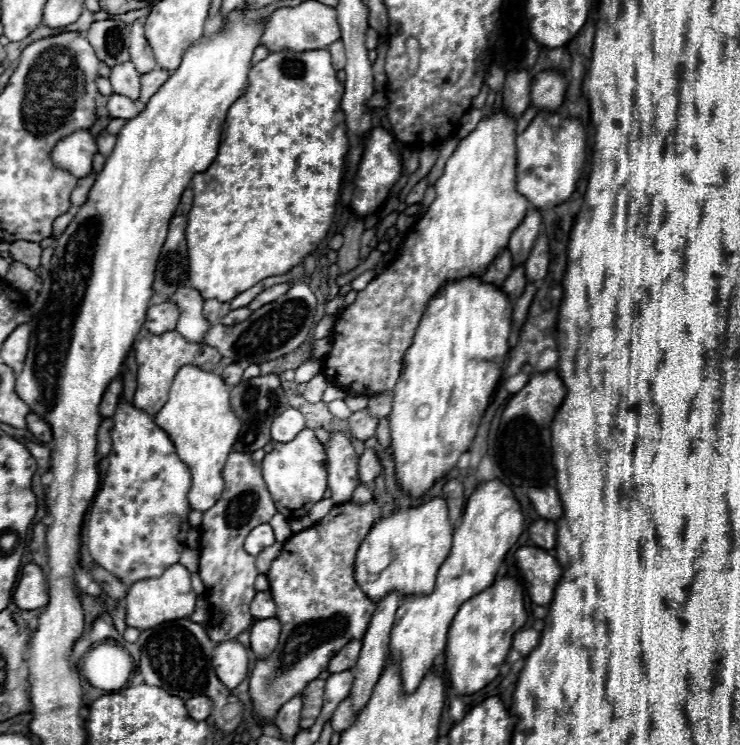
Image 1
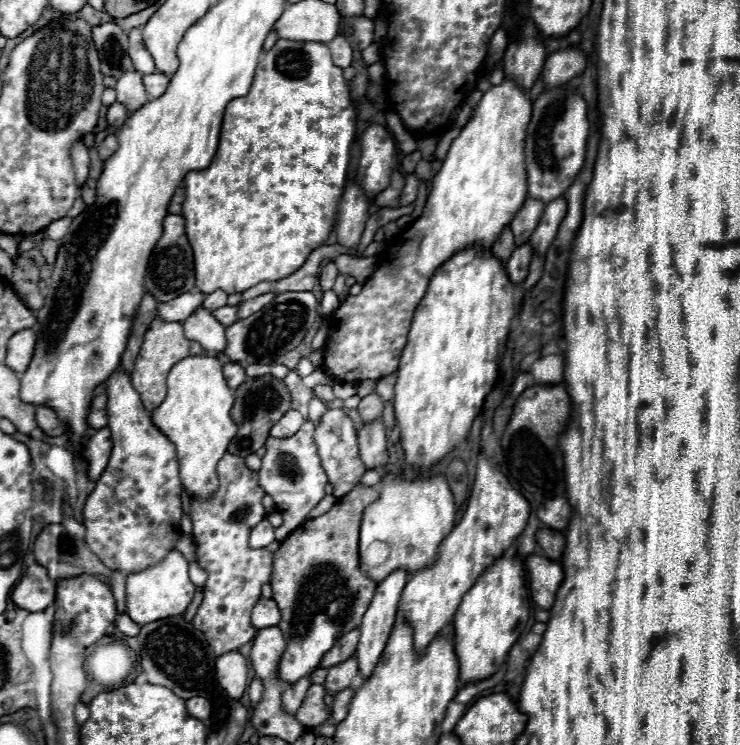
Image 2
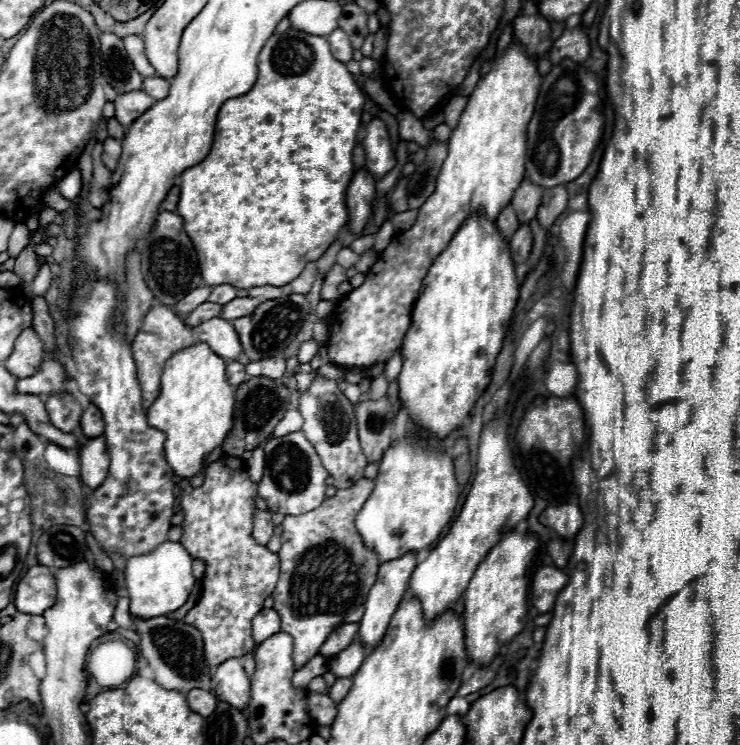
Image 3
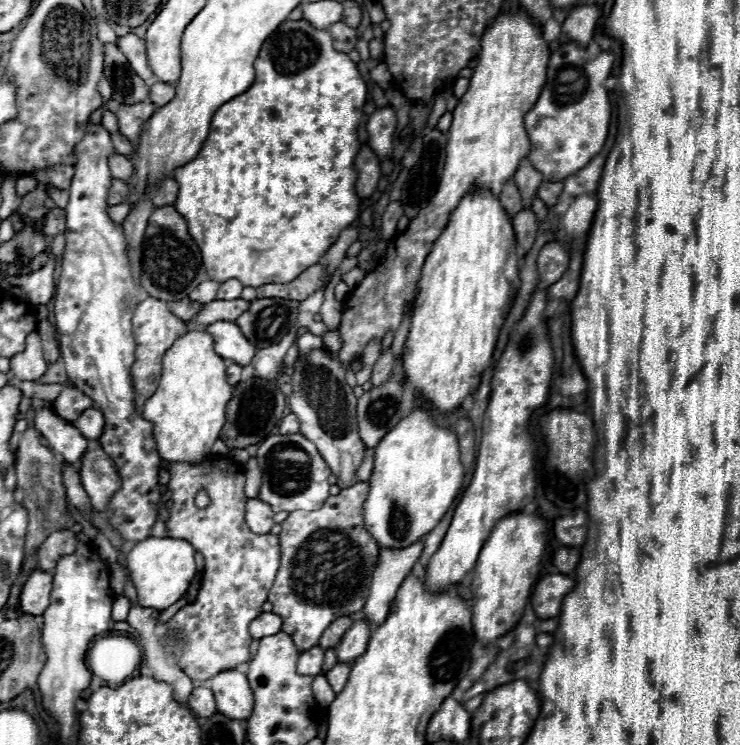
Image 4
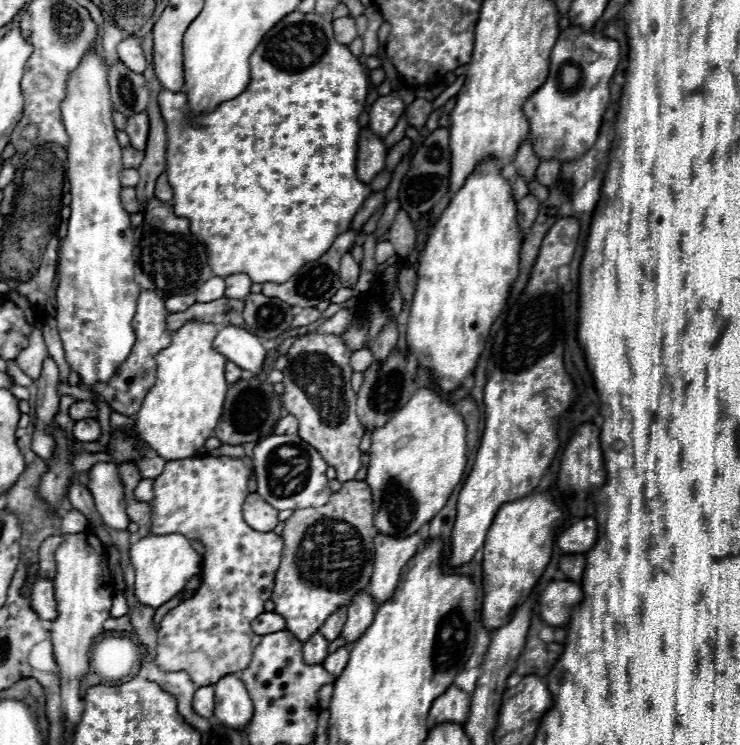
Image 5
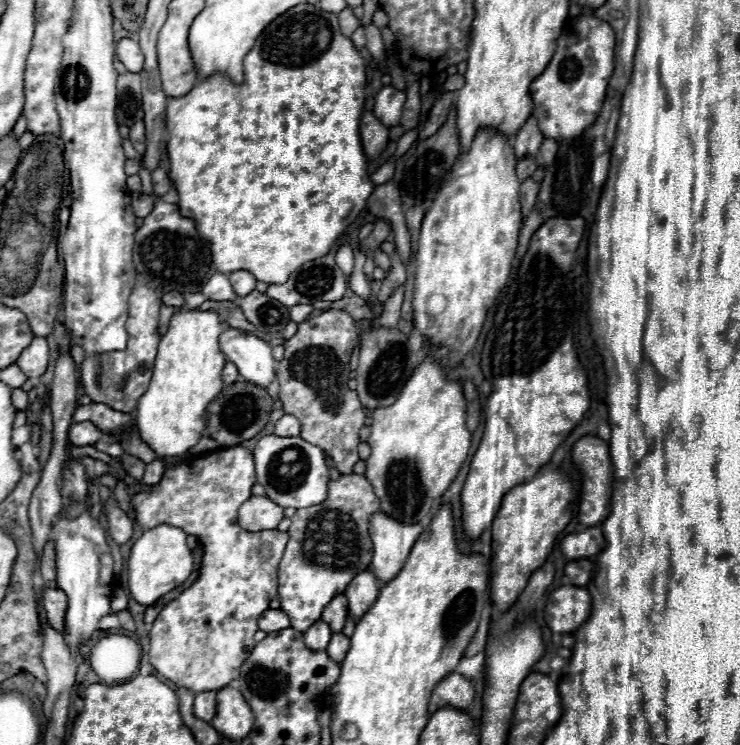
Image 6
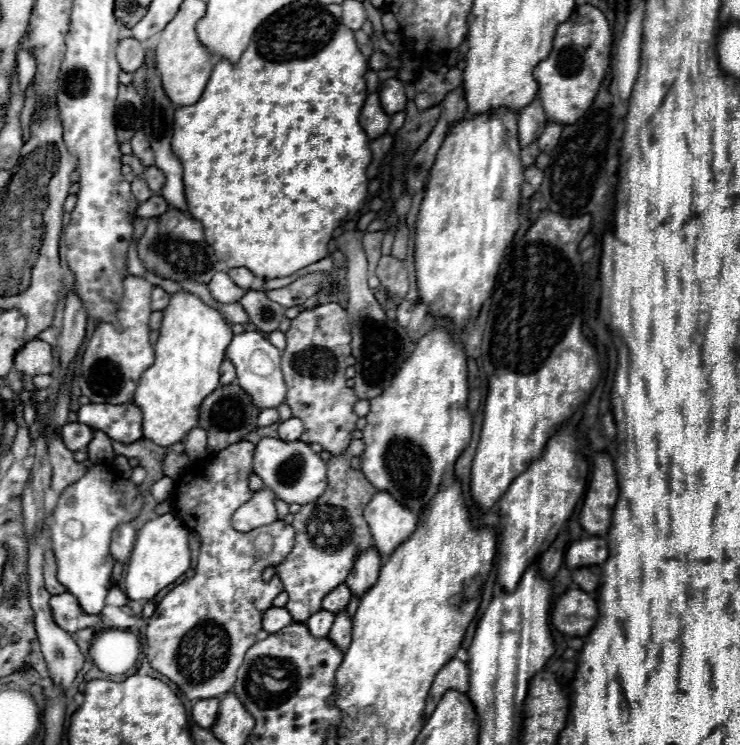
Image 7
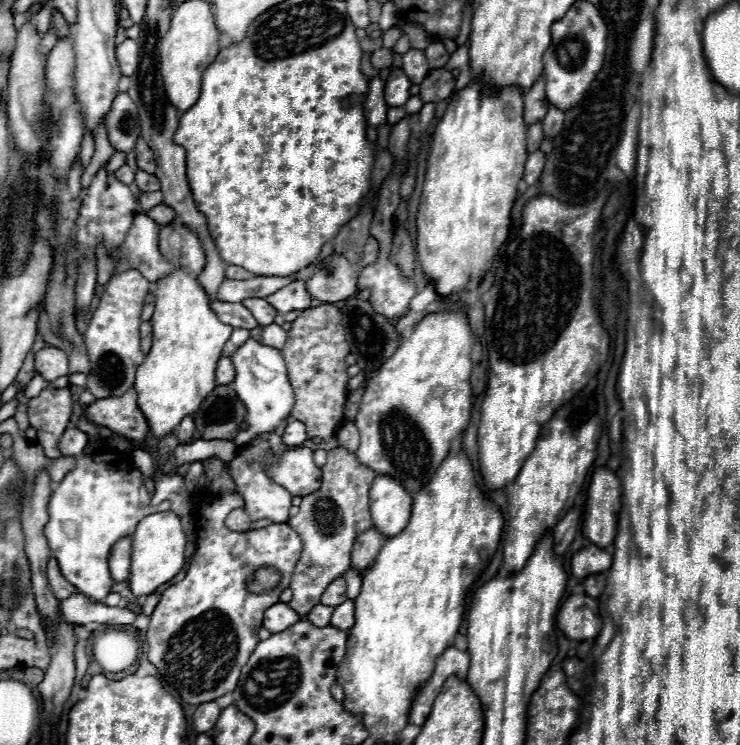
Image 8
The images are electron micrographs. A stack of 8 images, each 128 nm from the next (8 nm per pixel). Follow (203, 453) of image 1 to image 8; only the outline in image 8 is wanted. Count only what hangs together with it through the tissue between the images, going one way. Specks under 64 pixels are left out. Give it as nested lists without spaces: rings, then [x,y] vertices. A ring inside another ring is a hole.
[[[182,268],[172,276],[156,282],[156,310],[152,316],[152,348],[136,370],[134,390],[138,394],[138,406],[144,412],[150,432],[162,440],[172,434],[184,416],[192,416],[204,396],[216,388],[216,364],[222,356],[222,348],[232,334],[232,326],[218,320],[208,308],[208,298],[198,286],[192,274]]]

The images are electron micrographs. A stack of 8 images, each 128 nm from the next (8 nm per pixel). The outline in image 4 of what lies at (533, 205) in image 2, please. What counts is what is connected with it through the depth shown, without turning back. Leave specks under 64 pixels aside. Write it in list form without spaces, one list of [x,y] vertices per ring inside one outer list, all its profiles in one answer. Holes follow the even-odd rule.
[[[524,160],[524,162],[520,164],[520,168],[516,170],[514,182],[516,182],[518,190],[520,190],[524,208],[530,208],[530,206],[532,206],[532,200],[534,200],[538,188],[540,188],[542,180],[544,180],[544,178],[540,176],[540,172],[536,172],[536,170],[528,164],[528,160]]]

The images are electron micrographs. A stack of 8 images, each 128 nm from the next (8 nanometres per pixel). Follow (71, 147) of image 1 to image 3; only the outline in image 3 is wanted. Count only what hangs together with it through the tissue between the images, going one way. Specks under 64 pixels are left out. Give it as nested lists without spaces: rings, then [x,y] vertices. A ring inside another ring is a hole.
[[[74,166],[72,172],[68,172],[68,176],[64,176],[64,180],[60,180],[60,184],[56,184],[56,190],[64,198],[74,200],[78,196],[78,192],[82,190],[82,174],[80,174],[80,168]]]

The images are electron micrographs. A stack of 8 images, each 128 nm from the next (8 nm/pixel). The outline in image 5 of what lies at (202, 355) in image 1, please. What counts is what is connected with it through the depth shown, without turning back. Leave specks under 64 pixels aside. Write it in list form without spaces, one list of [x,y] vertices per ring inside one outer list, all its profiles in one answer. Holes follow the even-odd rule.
[[[140,292],[138,298],[138,308],[136,308],[136,316],[132,320],[132,328],[136,332],[136,344],[128,356],[128,360],[124,364],[120,364],[116,376],[108,382],[108,384],[96,384],[96,388],[92,388],[94,392],[102,394],[106,398],[106,402],[110,404],[110,408],[114,412],[120,412],[124,416],[132,416],[140,410],[144,396],[150,392],[150,388],[156,382],[156,354],[160,350],[164,350],[170,340],[172,340],[172,332],[166,326],[166,308],[164,308],[164,300],[160,300],[154,292]]]

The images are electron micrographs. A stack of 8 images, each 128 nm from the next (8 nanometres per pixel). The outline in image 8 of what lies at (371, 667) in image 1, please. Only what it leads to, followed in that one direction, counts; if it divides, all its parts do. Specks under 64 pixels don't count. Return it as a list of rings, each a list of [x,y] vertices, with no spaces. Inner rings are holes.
[[[376,476],[370,488],[370,514],[376,530],[392,538],[406,528],[412,514],[412,498],[390,476]]]

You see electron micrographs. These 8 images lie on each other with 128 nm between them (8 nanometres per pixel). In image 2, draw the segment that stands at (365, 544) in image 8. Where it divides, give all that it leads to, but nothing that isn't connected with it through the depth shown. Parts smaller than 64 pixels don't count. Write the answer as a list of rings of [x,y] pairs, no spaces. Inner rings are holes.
[[[346,660],[344,664],[332,666],[328,670],[328,678],[324,682],[324,688],[330,696],[336,696],[338,692],[342,692],[344,688],[348,688],[352,684],[352,678],[358,674],[358,664],[356,660]]]

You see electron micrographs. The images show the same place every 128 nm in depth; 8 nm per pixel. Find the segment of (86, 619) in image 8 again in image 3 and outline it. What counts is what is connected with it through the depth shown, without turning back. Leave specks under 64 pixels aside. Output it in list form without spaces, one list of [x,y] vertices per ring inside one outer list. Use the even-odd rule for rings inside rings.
[[[32,566],[16,586],[14,604],[20,612],[40,616],[56,600],[54,568]]]

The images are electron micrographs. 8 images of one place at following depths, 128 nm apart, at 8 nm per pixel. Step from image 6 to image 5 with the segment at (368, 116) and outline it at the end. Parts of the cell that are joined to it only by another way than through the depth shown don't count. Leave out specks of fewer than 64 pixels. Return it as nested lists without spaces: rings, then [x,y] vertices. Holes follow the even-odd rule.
[[[368,128],[360,132],[358,142],[358,156],[356,156],[356,174],[364,184],[370,184],[374,176],[378,176],[384,170],[386,160],[386,148],[382,138],[372,134]]]

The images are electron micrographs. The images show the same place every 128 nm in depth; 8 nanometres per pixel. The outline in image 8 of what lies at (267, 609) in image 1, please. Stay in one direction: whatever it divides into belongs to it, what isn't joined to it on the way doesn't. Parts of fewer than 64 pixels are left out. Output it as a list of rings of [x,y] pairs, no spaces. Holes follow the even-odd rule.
[[[278,602],[278,604],[274,604],[272,608],[266,610],[264,628],[270,630],[272,634],[276,634],[276,632],[282,632],[284,628],[296,624],[298,620],[300,620],[300,616],[292,608],[288,608],[288,604]]]

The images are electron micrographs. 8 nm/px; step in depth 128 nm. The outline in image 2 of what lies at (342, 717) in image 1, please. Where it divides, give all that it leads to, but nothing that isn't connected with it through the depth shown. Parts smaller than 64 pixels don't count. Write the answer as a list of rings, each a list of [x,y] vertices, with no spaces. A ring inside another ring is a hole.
[[[346,688],[346,690],[342,690],[342,692],[338,692],[338,694],[334,696],[334,704],[332,704],[334,724],[340,724],[340,722],[344,720],[344,716],[348,714],[348,706],[350,706],[350,702],[352,702],[352,696],[354,696],[352,688]]]

